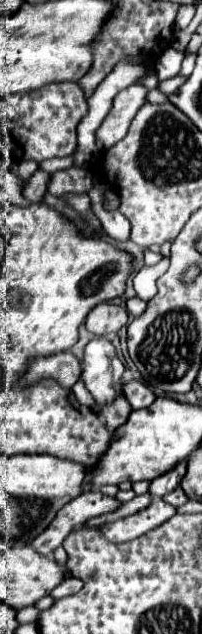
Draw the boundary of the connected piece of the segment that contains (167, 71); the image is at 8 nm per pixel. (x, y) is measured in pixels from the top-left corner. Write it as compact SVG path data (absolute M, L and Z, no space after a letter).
M168 48L156 62L156 72L158 72L158 78L160 80L166 80L166 78L174 78L178 72L180 72L180 64L184 60L184 54L174 50L174 48Z

